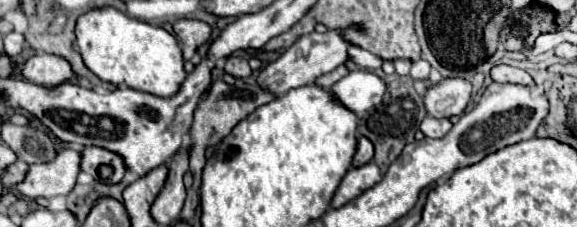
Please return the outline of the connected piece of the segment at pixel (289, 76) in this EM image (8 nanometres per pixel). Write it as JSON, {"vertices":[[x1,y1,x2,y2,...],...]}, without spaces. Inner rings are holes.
{"vertices":[[331,29,325,33,313,31,309,35,303,35,285,53,281,53,275,61,271,61,265,69,261,69,261,73,257,77,257,85,273,95,283,95,289,89,295,89,301,85,311,85,311,83,315,83,315,79,319,75,329,73,335,67,343,65,349,59,347,57,349,47,351,47,351,43,343,37,343,29]]}

